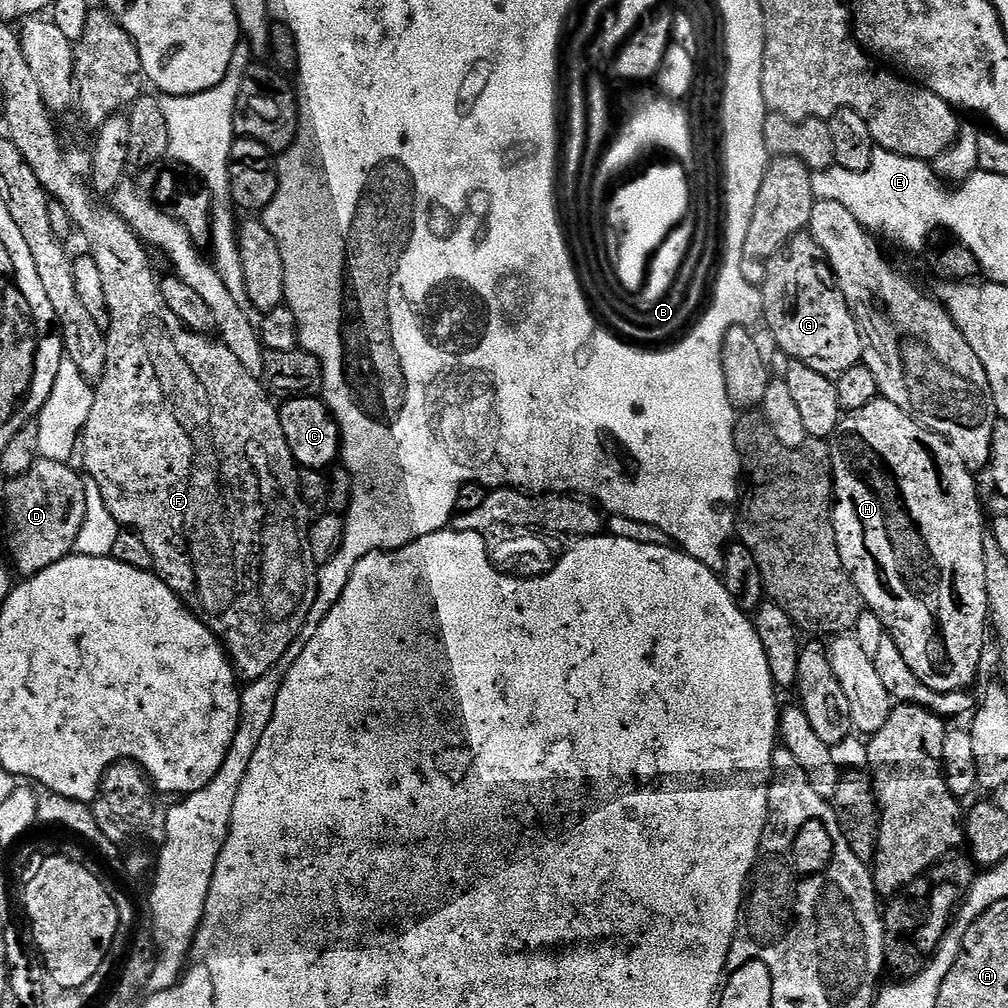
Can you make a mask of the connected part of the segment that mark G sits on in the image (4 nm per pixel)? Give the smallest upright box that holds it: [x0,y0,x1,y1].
[762,234,866,378]

